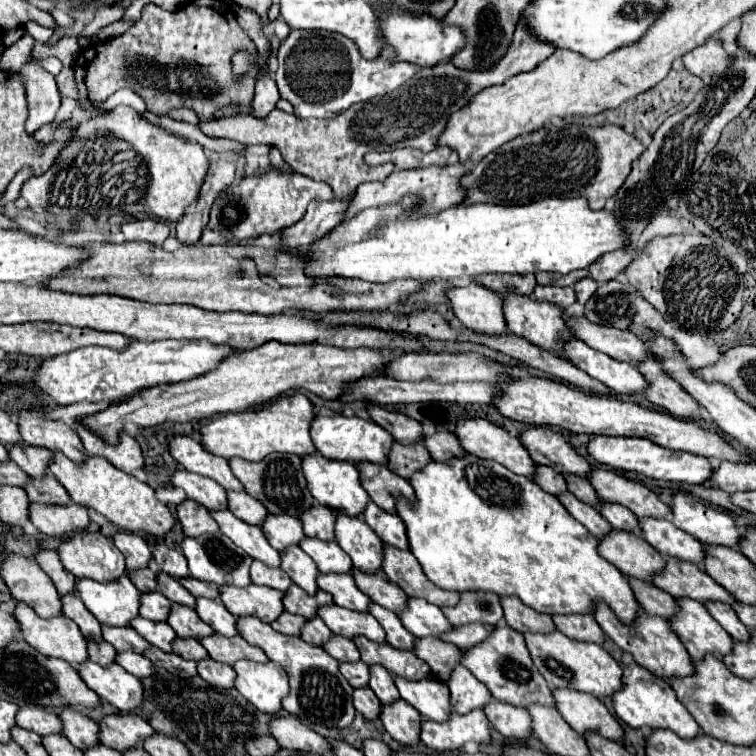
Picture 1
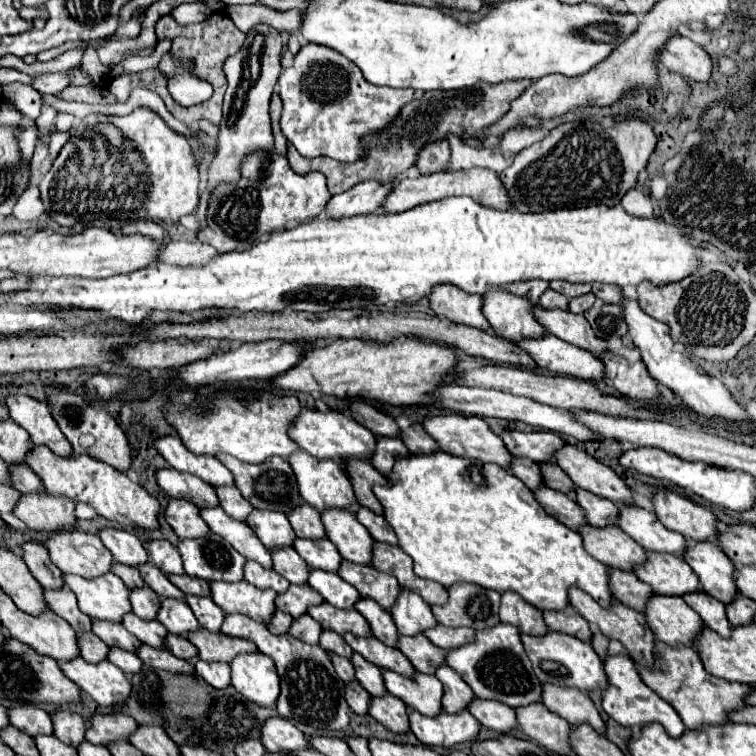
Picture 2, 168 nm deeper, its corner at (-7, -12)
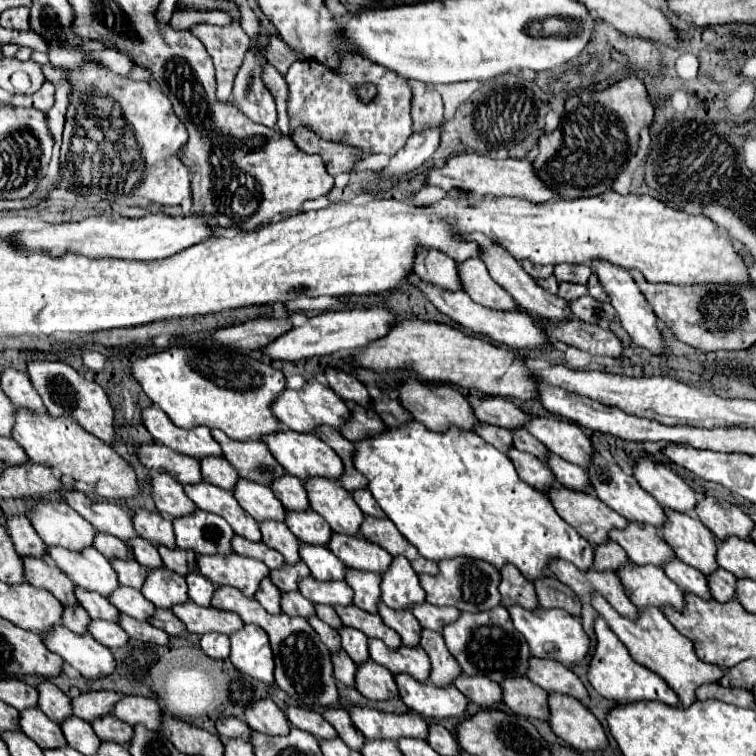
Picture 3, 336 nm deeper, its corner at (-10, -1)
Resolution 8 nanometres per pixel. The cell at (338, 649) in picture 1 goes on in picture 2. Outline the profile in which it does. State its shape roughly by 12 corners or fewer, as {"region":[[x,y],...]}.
{"region":[[323,630],[319,646],[351,658],[353,650],[337,632]]}

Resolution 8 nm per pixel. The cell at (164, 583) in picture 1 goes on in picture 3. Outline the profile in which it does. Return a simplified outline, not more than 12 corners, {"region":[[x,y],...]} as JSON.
{"region":[[142,537],[126,541],[134,559],[146,569],[162,567],[160,553]]}

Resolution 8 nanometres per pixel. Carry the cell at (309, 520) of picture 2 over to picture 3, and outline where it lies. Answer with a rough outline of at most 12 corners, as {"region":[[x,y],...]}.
{"region":[[292,475],[274,483],[288,511],[310,511],[304,483]]}

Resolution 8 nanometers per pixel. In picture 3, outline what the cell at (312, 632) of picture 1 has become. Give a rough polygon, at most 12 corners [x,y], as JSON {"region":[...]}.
{"region":[[298,591],[282,593],[290,617],[314,617],[316,609]]}

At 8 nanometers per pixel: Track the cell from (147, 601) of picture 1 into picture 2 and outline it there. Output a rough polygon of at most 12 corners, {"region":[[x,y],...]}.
{"region":[[149,586],[129,594],[139,618],[157,618],[159,596]]}

